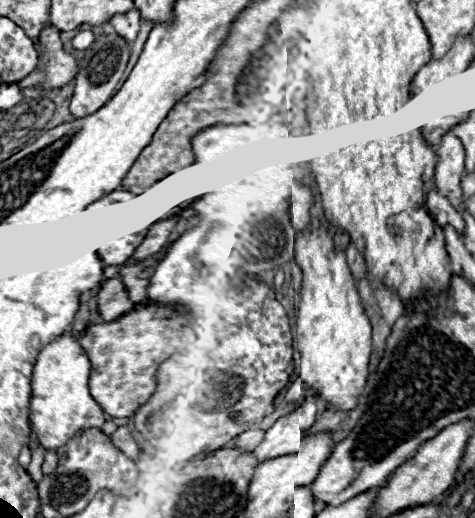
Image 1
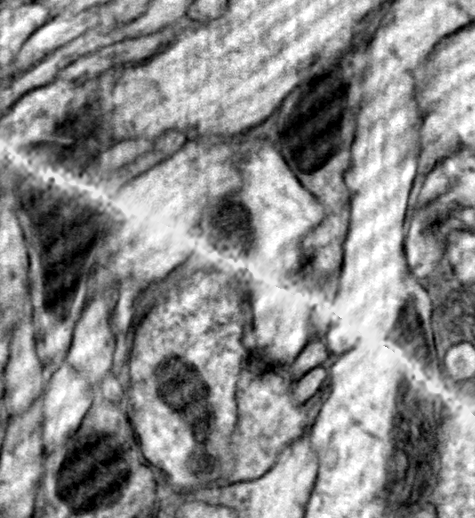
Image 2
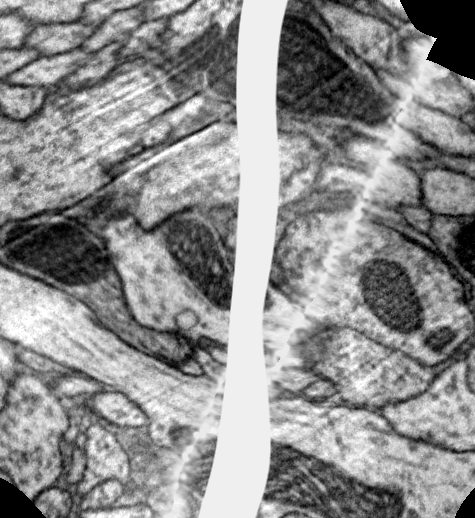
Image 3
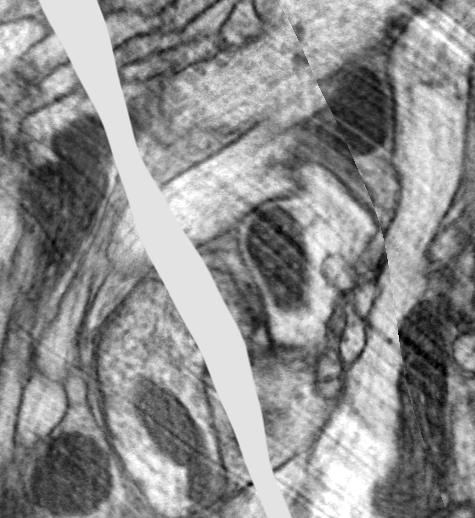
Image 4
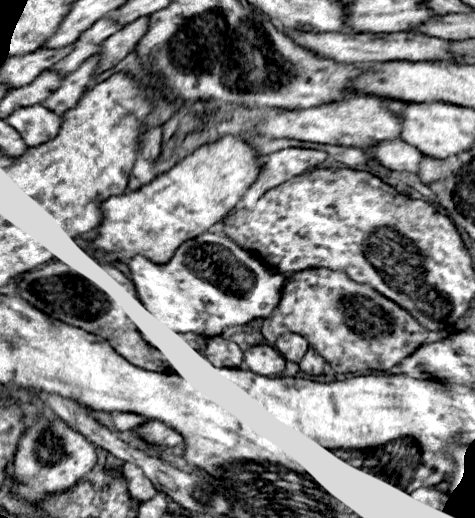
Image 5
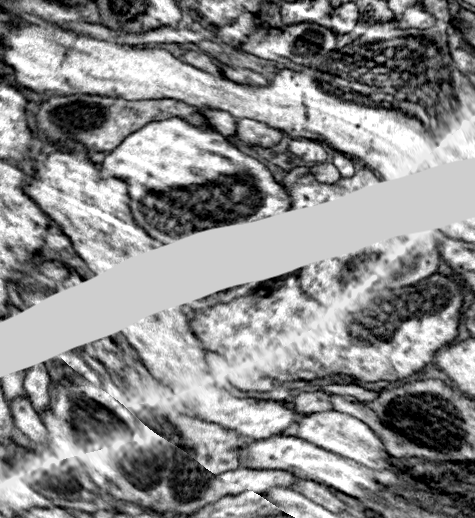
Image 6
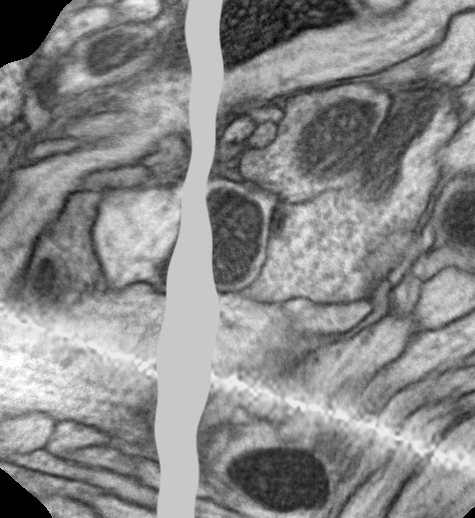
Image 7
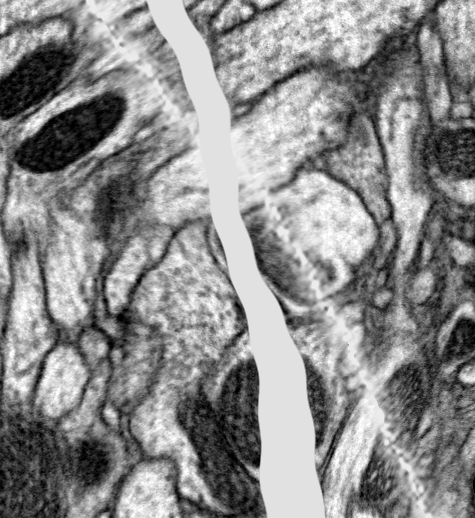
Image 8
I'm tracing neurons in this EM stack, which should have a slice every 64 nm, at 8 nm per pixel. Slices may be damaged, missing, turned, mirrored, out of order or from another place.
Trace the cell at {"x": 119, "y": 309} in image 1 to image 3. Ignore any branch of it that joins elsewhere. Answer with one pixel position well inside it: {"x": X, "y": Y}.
{"x": 318, "y": 391}

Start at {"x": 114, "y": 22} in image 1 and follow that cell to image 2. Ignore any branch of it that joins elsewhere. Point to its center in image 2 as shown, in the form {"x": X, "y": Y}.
{"x": 438, "y": 184}

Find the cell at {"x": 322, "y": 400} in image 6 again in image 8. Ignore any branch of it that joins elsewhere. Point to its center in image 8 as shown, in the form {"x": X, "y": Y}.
{"x": 93, "y": 343}

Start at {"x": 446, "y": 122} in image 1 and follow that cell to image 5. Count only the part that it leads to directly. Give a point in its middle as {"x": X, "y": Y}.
{"x": 38, "y": 124}

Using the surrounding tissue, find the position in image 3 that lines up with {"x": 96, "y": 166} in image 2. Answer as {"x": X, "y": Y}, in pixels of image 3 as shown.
{"x": 218, "y": 90}

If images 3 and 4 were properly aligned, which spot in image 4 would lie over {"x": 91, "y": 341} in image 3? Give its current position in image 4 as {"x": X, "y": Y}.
{"x": 421, "y": 187}

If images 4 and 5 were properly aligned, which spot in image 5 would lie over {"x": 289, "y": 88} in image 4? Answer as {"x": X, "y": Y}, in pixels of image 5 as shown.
{"x": 72, "y": 200}

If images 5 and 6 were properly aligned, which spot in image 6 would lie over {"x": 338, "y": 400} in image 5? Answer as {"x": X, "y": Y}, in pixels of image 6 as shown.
{"x": 370, "y": 148}

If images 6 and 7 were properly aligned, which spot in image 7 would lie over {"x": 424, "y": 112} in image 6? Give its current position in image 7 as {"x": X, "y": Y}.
{"x": 307, "y": 17}

